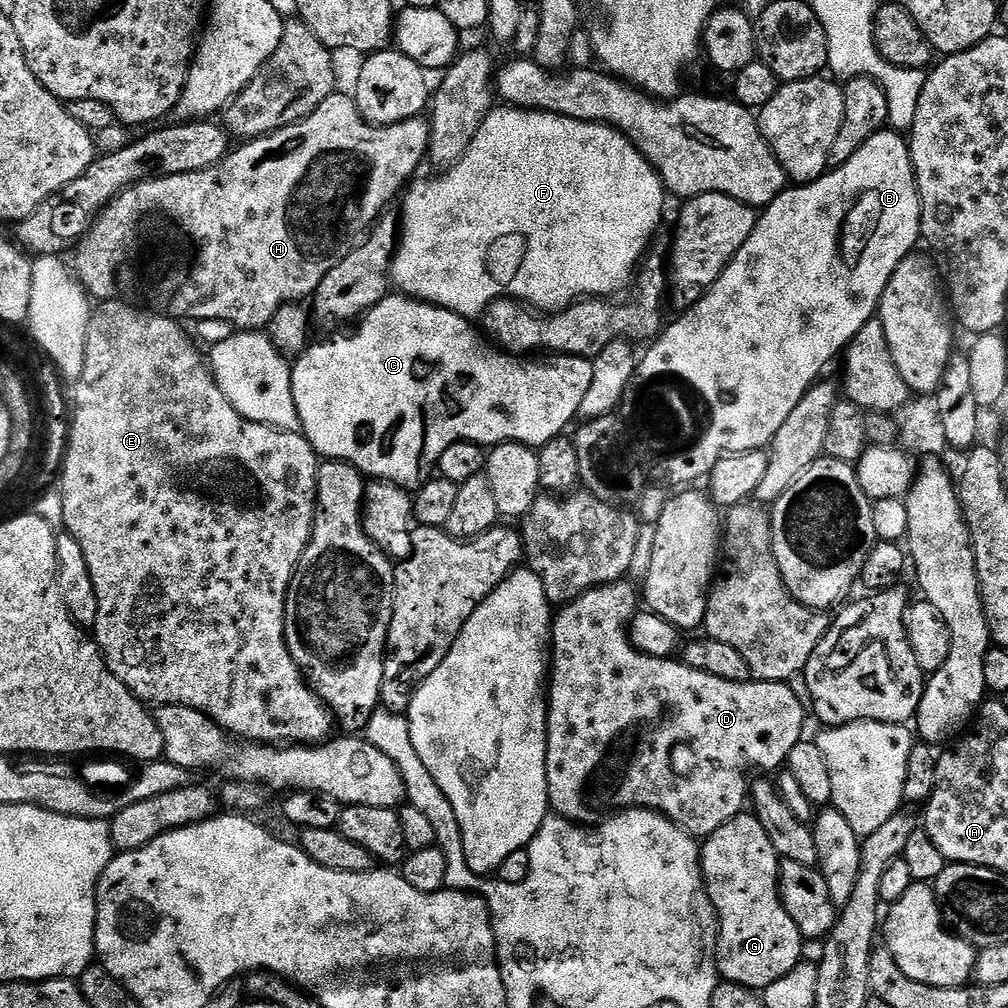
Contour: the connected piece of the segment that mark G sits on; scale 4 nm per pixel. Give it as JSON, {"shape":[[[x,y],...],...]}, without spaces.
{"shape":[[[741,814],[715,834],[703,841],[700,850],[700,868],[704,871],[704,888],[720,920],[720,937],[716,943],[716,968],[727,983],[741,984],[753,990],[770,987],[778,978],[790,974],[794,966],[802,963],[800,956],[806,947],[794,918],[786,914],[786,906],[780,901],[780,855],[774,850],[774,842],[762,830],[755,814]]]}

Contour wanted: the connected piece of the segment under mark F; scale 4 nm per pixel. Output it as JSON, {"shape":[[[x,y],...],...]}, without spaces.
{"shape":[[[511,106],[493,107],[463,158],[437,176],[440,176],[437,180],[417,179],[403,193],[400,243],[396,246],[396,257],[392,260],[390,280],[395,287],[396,284],[400,287],[397,289],[403,295],[410,296],[413,300],[437,304],[440,308],[469,318],[483,317],[490,302],[505,298],[519,300],[537,310],[559,310],[581,298],[612,298],[623,293],[633,283],[638,265],[649,251],[648,243],[660,224],[660,215],[664,212],[664,196],[666,197],[664,182],[652,163],[618,129],[609,124],[582,122],[553,112],[529,112],[527,108]]]}

